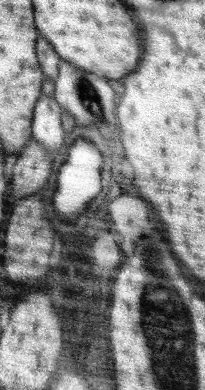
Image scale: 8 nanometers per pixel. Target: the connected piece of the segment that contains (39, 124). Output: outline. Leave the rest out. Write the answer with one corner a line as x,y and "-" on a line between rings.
41,96
34,114
35,140
46,150
54,151
63,144
65,133
58,102
53,97

